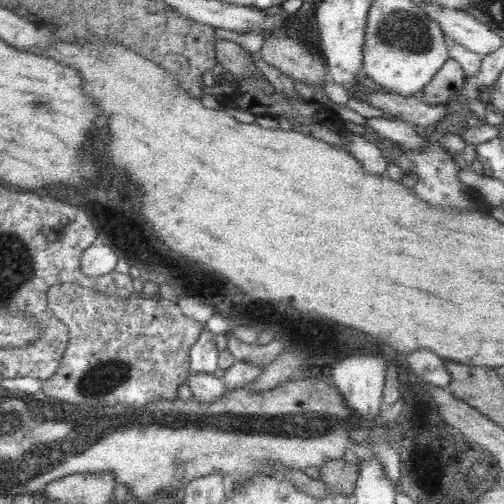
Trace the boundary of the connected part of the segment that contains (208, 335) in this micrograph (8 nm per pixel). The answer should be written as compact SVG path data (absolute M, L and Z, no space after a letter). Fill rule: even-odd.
M204 324L198 341L190 353L190 373L204 372L213 374L219 368L219 350L216 347L217 334L212 333Z

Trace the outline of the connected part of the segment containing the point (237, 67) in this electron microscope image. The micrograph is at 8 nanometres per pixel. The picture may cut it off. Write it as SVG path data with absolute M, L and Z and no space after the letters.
M216 37L214 42L215 57L225 71L232 73L237 80L243 80L246 76L263 78L256 65L252 63L252 57L248 51L244 51L238 43Z

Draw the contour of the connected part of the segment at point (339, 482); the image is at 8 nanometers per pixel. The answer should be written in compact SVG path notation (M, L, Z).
M344 459L327 462L321 468L321 479L329 490L337 495L346 495L352 501L359 474L359 468Z

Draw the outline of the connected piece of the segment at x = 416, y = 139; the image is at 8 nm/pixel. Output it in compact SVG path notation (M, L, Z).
M364 117L366 128L372 128L380 138L388 138L397 145L416 150L424 139L416 133L414 125L400 117Z

